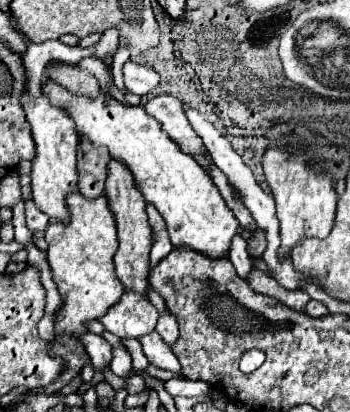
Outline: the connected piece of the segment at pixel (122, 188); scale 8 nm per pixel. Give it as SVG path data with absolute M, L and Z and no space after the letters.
M112 160L110 162L110 174L106 180L106 198L110 204L110 210L116 218L116 228L118 228L118 242L120 248L114 256L114 264L116 264L116 276L118 280L124 284L126 290L134 290L142 296L148 296L150 284L148 284L148 272L150 272L150 248L152 248L152 228L148 224L148 216L146 216L146 202L142 198L142 194L138 192L138 188L134 186L134 178L128 172L128 168L124 168L120 162Z

